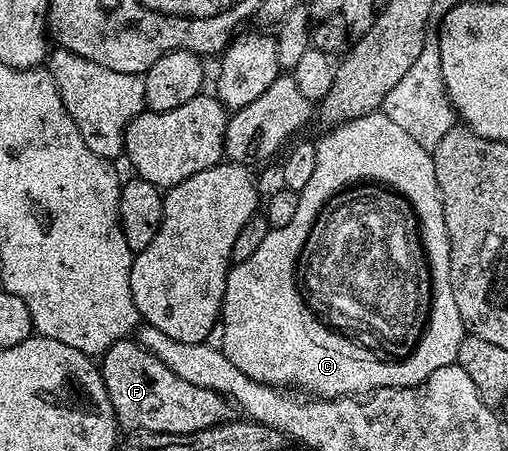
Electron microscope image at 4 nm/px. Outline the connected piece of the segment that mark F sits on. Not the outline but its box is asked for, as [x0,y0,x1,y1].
[99,337,233,434]

